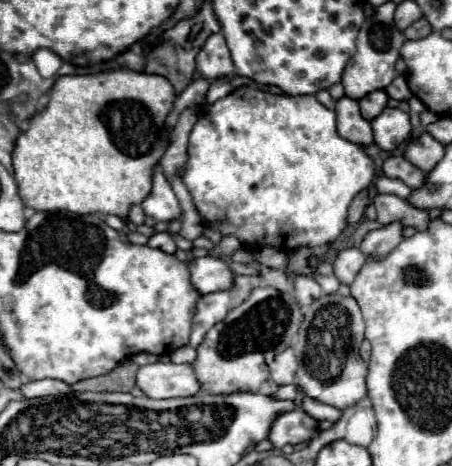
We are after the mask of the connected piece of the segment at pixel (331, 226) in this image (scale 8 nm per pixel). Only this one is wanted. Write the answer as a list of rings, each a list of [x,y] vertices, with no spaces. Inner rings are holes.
[[[238,88],[234,92],[230,92],[228,96],[216,100],[212,104],[212,108],[208,112],[204,112],[200,116],[200,120],[196,122],[196,126],[192,128],[192,144],[188,142],[188,164],[186,164],[186,174],[182,176],[182,182],[186,184],[188,192],[192,194],[194,198],[194,204],[202,216],[202,220],[222,232],[224,236],[236,236],[240,238],[240,242],[244,246],[274,246],[274,248],[280,248],[284,250],[286,248],[296,248],[296,246],[302,246],[302,244],[308,244],[308,246],[324,246],[328,242],[334,242],[342,230],[346,228],[346,212],[348,212],[348,206],[352,202],[352,198],[366,190],[374,178],[374,162],[366,156],[364,148],[358,146],[358,144],[352,144],[344,138],[338,136],[336,132],[336,114],[334,110],[328,110],[326,106],[322,106],[316,96],[276,96],[276,94],[268,94],[268,92],[262,92],[262,90],[254,90],[254,88]]]

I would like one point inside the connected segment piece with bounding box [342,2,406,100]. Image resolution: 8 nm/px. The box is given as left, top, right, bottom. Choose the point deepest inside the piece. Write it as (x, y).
(372, 68)

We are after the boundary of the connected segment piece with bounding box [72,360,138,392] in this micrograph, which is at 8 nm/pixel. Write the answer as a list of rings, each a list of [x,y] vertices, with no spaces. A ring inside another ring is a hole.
[[[128,360],[128,364],[120,364],[104,376],[76,382],[72,388],[76,392],[130,392],[136,386],[136,370],[138,366]]]

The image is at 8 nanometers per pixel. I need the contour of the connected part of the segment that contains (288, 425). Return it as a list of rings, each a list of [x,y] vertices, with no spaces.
[[[296,408],[296,410],[286,412],[274,420],[268,440],[276,448],[282,448],[284,444],[292,444],[292,446],[304,444],[304,442],[310,442],[312,438],[316,438],[318,424],[320,422],[316,418],[312,418],[304,410]]]

